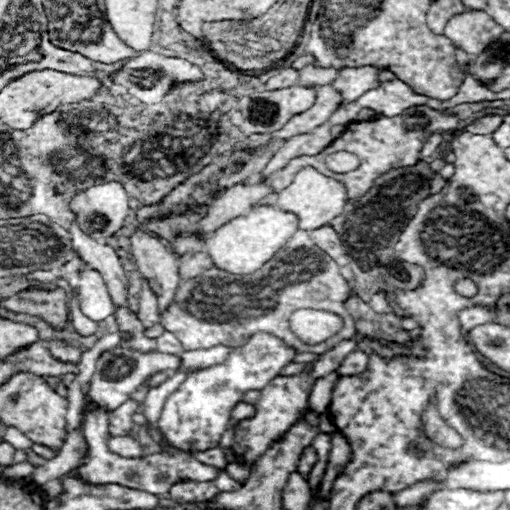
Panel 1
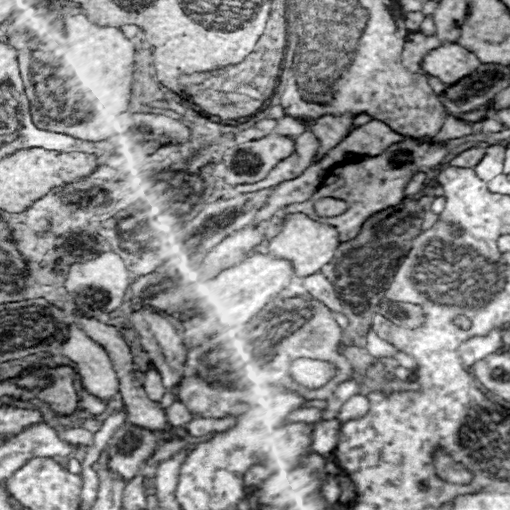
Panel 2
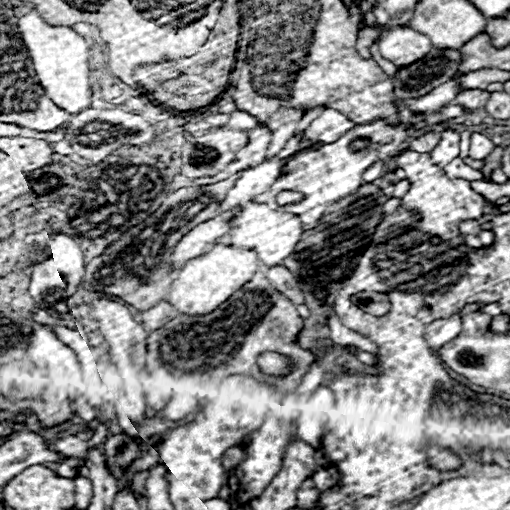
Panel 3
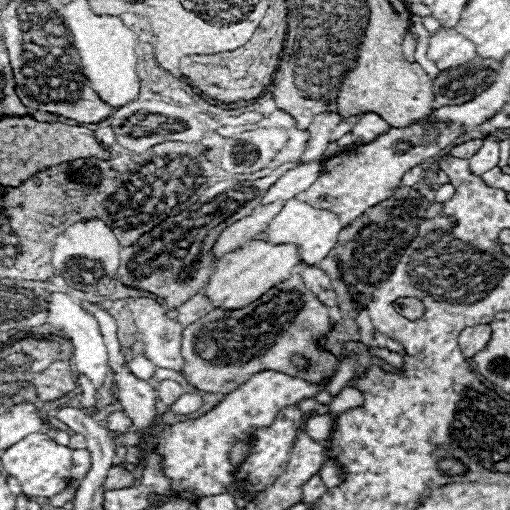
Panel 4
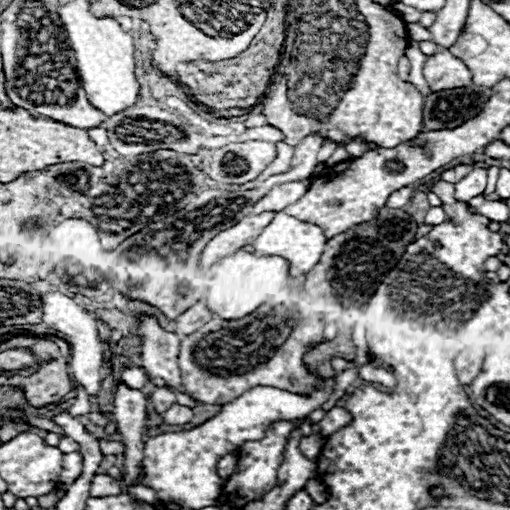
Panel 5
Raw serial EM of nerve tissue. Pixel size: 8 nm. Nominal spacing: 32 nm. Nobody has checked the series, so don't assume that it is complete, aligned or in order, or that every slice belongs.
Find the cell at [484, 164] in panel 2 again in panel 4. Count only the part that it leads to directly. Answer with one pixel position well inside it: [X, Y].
[487, 159]

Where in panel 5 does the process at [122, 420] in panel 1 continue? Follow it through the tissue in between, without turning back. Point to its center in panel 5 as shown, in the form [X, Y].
[102, 486]

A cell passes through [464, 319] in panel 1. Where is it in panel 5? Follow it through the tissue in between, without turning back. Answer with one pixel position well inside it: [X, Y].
[469, 365]

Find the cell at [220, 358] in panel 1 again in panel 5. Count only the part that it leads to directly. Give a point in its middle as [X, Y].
[179, 414]

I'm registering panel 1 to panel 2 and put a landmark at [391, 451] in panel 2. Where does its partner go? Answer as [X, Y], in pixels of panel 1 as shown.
[384, 410]

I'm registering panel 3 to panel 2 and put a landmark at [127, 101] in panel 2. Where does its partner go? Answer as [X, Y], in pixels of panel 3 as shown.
[85, 99]

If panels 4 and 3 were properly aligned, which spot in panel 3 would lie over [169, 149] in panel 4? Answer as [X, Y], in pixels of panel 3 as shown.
[128, 156]

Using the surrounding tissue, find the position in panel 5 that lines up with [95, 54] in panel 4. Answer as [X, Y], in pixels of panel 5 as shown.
[91, 57]

